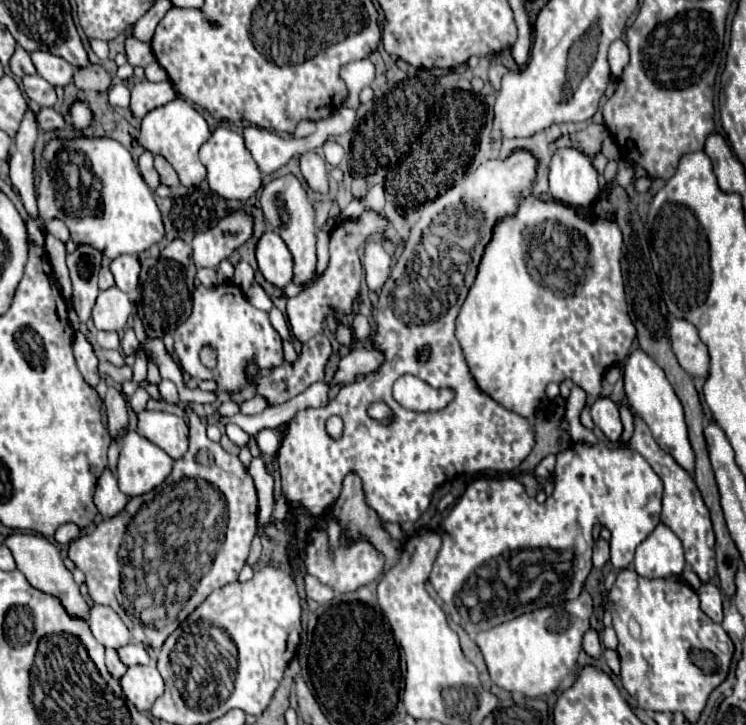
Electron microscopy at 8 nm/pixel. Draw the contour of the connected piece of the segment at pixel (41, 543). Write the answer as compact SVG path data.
M10 533L4 543L12 551L18 571L24 573L24 577L30 581L32 587L36 587L36 589L40 589L44 593L56 595L70 615L78 615L82 619L88 619L88 605L84 603L84 599L82 599L80 591L78 591L78 583L74 581L72 573L64 567L60 551L56 549L54 543L50 543L46 537L32 535L32 533Z

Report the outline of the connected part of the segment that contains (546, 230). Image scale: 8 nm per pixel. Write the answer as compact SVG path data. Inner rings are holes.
M536 195L522 197L514 215L506 215L494 223L492 237L490 237L488 245L484 247L484 255L482 255L480 265L478 265L476 279L474 279L474 283L468 291L468 297L466 297L466 301L458 313L458 319L456 319L456 337L462 345L462 351L466 355L470 371L472 371L472 375L482 391L492 395L504 407L508 407L508 409L512 409L528 419L534 415L534 407L540 403L540 399L544 397L546 385L552 381L562 383L564 379L570 379L574 385L582 387L588 395L598 395L604 371L610 365L620 365L626 359L626 355L632 347L632 341L636 337L636 327L632 325L632 321L628 317L624 277L622 277L622 267L620 267L622 245L624 245L622 229L618 227L618 223L614 219L600 219L600 217L588 219L588 217L582 217L578 209L574 209L566 203L544 201Z

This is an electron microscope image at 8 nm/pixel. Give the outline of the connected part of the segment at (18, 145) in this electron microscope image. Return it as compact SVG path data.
M26 111L24 121L14 137L14 151L10 155L10 179L18 189L22 203L30 215L38 213L36 207L36 185L34 185L34 143L36 143L34 113Z

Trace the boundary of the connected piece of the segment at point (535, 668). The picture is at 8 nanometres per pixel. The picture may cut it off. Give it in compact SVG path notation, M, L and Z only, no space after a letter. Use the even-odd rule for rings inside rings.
M582 591L576 601L568 601L558 609L536 609L488 631L480 631L476 635L476 645L484 655L492 683L506 691L518 691L526 697L554 693L578 659L582 635L590 627L590 615L592 597Z

